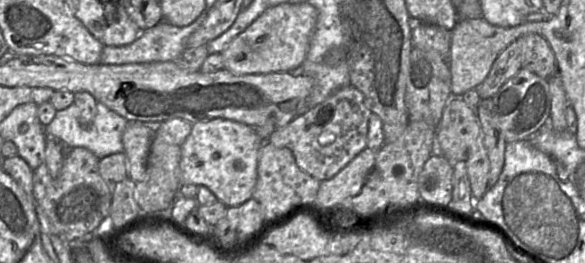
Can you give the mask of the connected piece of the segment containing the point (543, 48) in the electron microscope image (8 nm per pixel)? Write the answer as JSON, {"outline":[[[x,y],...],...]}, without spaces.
{"outline":[[[528,34],[524,38],[522,68],[541,78],[548,79],[557,73],[557,63],[548,41],[539,34]]]}

